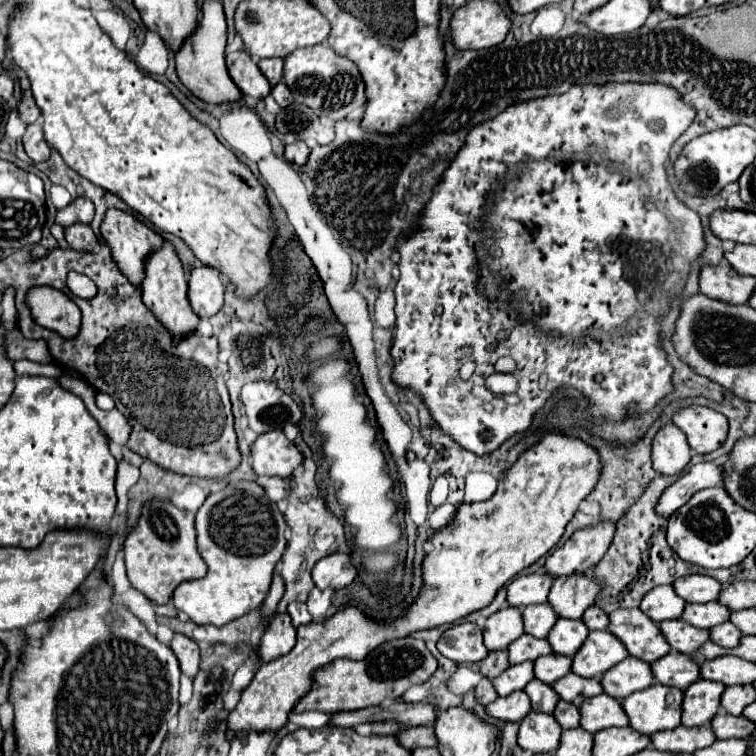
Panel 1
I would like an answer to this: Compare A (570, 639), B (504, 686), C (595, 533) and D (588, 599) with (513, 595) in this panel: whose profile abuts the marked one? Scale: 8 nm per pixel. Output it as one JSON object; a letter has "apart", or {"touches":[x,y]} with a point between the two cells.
{"A":"apart","B":"apart","C":{"touches":[549,573]},"D":{"touches":[550,588]}}

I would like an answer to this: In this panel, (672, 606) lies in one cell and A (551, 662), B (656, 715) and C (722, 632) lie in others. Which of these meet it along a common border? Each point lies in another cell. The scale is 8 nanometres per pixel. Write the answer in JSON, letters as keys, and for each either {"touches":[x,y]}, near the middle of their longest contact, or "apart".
{"A":"apart","B":"apart","C":"apart"}

